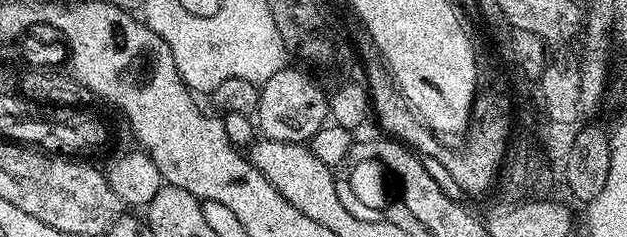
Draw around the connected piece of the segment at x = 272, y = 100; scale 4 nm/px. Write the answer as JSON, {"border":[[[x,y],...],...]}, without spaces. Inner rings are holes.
{"border":[[[287,65],[280,73],[272,73],[266,83],[261,84],[258,93],[256,127],[265,138],[272,141],[306,143],[325,127],[330,113],[327,92],[322,92],[308,76],[297,71],[294,65]]]}

